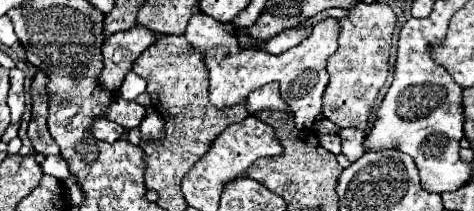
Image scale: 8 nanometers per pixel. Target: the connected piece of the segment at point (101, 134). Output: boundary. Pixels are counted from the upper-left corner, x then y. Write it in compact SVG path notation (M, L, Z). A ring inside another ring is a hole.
M98 119L96 125L92 125L92 133L96 139L100 141L106 141L106 143L114 143L120 139L120 135L124 133L126 129L114 121L108 121L108 119Z

